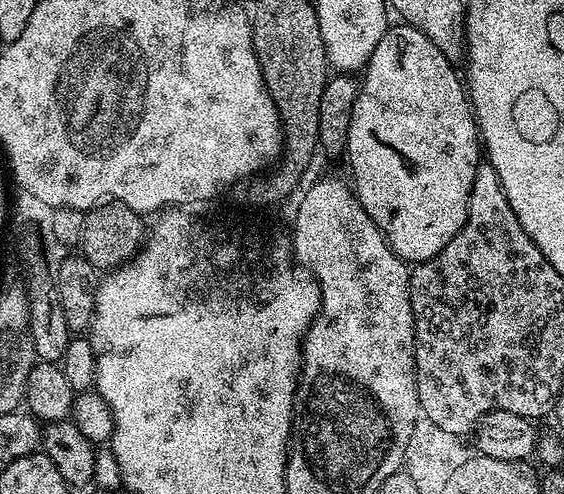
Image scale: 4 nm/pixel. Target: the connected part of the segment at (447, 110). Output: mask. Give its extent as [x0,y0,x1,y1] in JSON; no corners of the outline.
[344,23,480,263]

